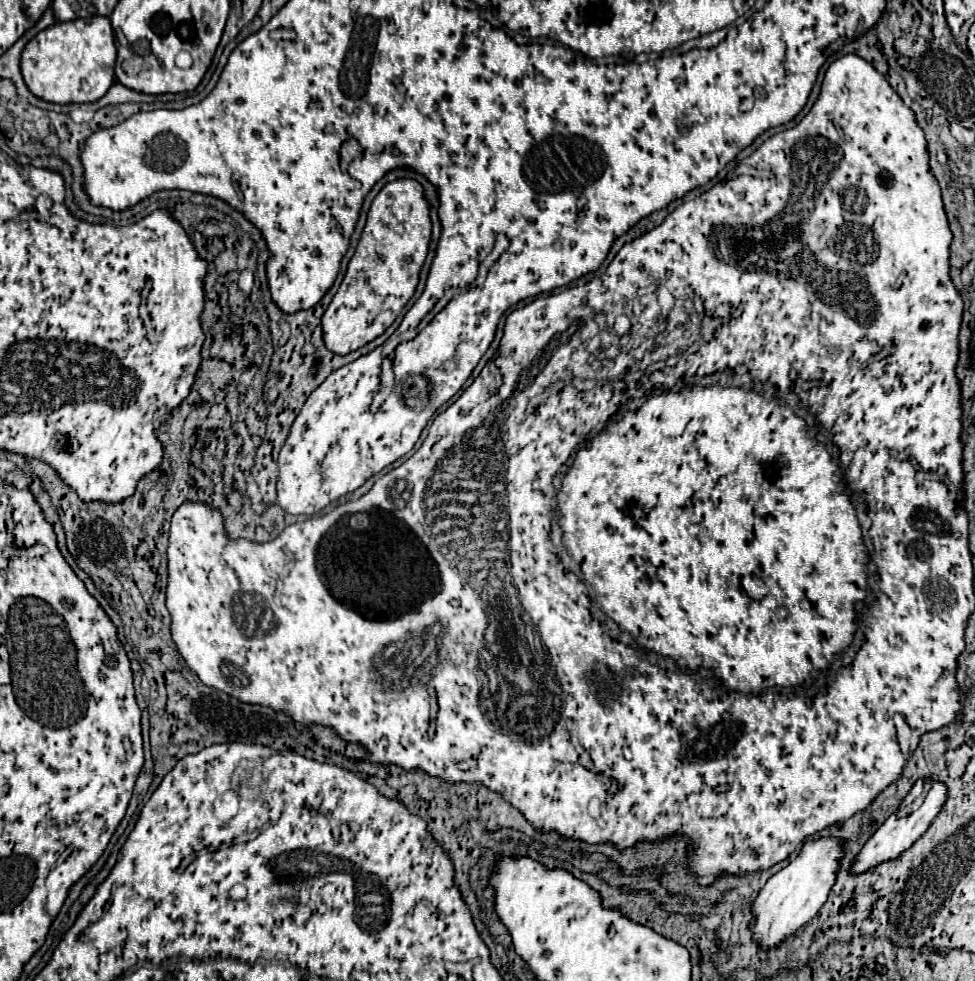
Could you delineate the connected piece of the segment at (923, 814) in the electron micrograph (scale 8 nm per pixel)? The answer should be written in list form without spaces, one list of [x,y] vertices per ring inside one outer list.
[[[919,778],[913,788],[909,790],[909,794],[903,798],[903,802],[899,804],[897,812],[893,812],[883,826],[869,838],[869,842],[863,846],[861,854],[857,856],[857,862],[851,866],[853,872],[865,872],[871,870],[873,866],[893,860],[897,858],[903,850],[907,850],[919,836],[923,836],[923,832],[931,826],[931,822],[935,820],[935,816],[941,812],[943,804],[947,800],[947,786],[943,782],[935,782],[935,780],[923,780]]]

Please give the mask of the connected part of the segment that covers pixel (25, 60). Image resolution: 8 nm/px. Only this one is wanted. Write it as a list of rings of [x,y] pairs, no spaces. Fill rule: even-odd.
[[[107,16],[57,22],[39,32],[21,54],[20,68],[29,90],[47,102],[81,104],[99,100],[115,82],[115,36]]]

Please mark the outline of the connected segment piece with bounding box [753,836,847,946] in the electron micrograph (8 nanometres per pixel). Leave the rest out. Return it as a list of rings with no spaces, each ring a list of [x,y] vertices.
[[[837,836],[807,840],[797,858],[767,880],[767,884],[761,888],[753,904],[755,912],[753,932],[755,940],[761,946],[781,944],[787,936],[795,934],[807,920],[811,920],[819,912],[819,908],[825,904],[829,896],[831,886],[837,880],[841,860],[845,858],[845,846],[847,840],[841,840]]]

